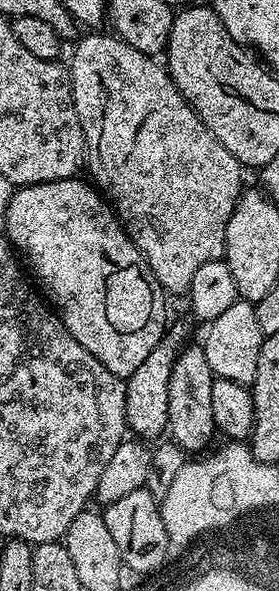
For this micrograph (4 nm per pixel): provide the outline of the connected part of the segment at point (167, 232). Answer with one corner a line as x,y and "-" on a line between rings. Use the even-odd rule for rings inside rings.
115,34
107,35
81,35
70,63
74,110
86,145
86,172
88,168
91,183
110,201
165,293
185,295
201,266
223,257
226,228
242,195
242,165
210,134
159,59
134,50

